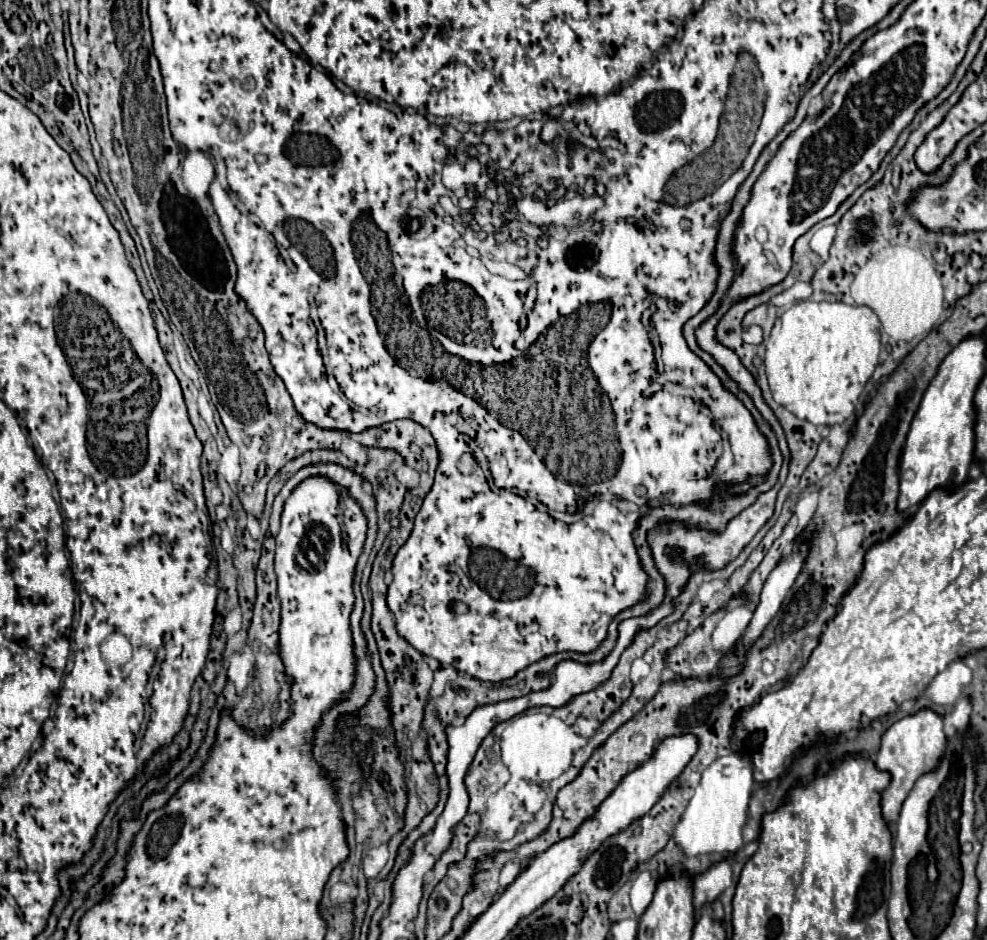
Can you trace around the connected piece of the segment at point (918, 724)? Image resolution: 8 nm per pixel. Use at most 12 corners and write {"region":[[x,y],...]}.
{"region":[[933,710],[883,734],[877,768],[889,828],[923,774],[939,768],[947,738]]}

